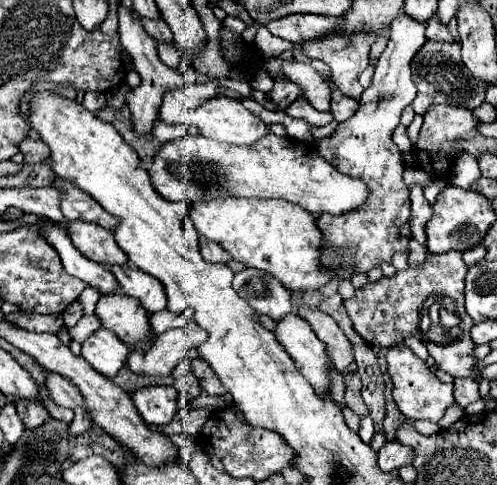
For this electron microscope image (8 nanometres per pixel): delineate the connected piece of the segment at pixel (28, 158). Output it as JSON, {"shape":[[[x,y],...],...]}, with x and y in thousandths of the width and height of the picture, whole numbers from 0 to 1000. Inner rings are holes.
{"shape":[[[48,287],[36,299],[40,315],[48,320],[48,336],[72,336],[72,332],[97,332],[97,303],[85,291]]]}

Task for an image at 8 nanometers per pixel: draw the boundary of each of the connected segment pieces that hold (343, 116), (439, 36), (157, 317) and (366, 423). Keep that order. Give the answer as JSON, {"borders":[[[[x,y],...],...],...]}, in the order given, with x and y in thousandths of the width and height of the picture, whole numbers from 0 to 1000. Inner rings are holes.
{"borders":[[[[664,171],[664,184],[668,184],[668,237],[672,237],[672,245],[680,254],[684,249],[696,249],[716,229],[716,216],[720,212],[712,204],[688,196],[684,184],[672,171]]],[[[873,27],[873,31],[861,39],[861,52],[857,52],[857,76],[869,80],[869,85],[913,89],[913,76],[905,72],[901,52],[893,52],[893,47],[885,43],[885,31],[881,31],[881,27]]],[[[330,637],[330,641],[302,649],[302,682],[306,682],[306,691],[318,695],[338,678],[370,674],[378,662],[382,662],[382,645],[346,645],[346,641]]],[[[732,860],[732,864],[724,864],[724,905],[732,909],[732,913],[742,915],[744,905],[748,905],[748,897],[753,897],[753,876],[748,876],[748,860]]]]}

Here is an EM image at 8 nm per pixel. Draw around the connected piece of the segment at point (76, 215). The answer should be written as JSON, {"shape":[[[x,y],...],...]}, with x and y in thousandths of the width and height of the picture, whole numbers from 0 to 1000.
{"shape":[[[113,369],[109,381],[113,390],[125,390],[129,394],[129,406],[125,406],[125,435],[133,443],[137,456],[149,456],[149,452],[169,452],[169,456],[185,456],[185,460],[197,460],[205,464],[209,472],[221,472],[229,476],[233,464],[237,464],[237,447],[229,447],[225,439],[217,439],[201,419],[193,419],[177,398],[153,390],[149,381],[137,381],[133,373],[121,373]]]}

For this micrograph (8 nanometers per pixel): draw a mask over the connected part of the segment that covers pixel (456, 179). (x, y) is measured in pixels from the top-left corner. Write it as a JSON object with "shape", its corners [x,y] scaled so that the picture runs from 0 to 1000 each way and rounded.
{"shape":[[[938,313],[918,326],[905,357],[905,379],[932,390],[946,390],[950,377],[968,365],[960,330]]]}

